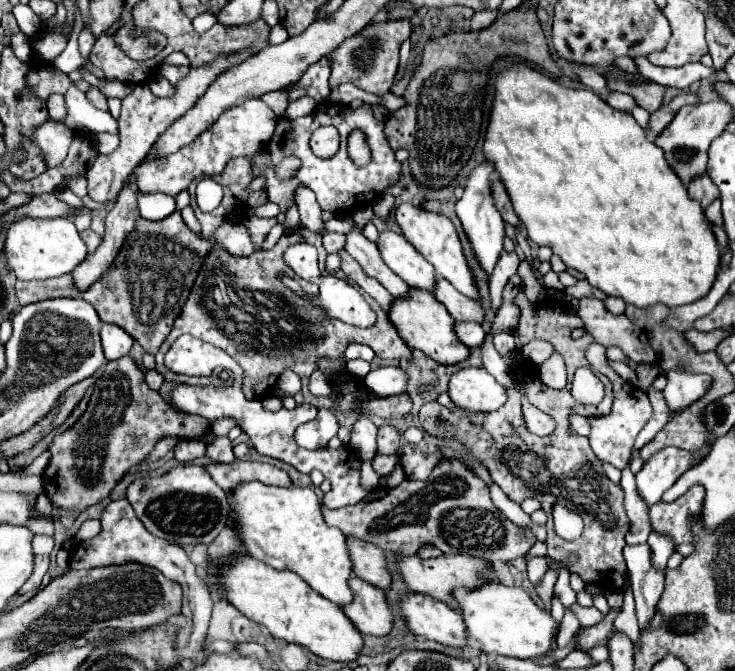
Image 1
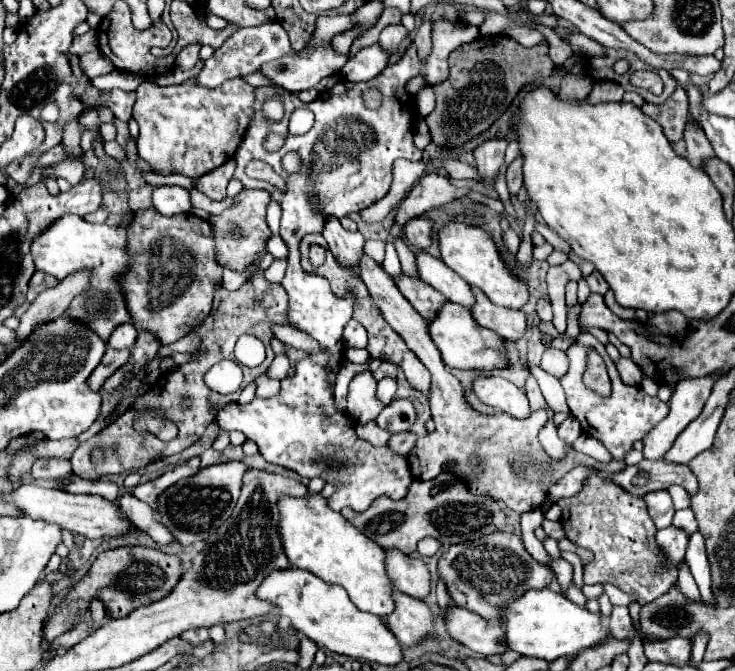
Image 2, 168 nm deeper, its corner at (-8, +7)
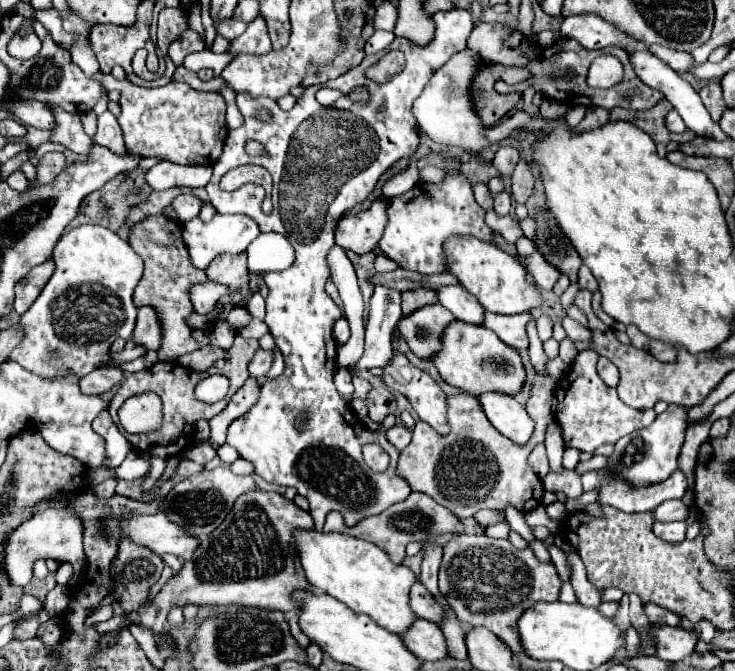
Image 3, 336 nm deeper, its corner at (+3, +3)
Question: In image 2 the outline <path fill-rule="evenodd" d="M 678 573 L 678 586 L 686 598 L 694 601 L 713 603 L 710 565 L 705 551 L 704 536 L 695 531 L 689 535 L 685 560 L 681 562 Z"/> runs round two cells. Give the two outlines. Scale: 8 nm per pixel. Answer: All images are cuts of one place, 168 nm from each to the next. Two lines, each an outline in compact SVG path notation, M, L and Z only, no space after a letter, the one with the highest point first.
M699 531L689 535L685 561L692 572L696 586L698 586L701 601L709 604L715 602L711 590L710 565L705 551L704 536Z
M685 560L681 562L679 566L678 573L678 586L680 586L680 591L686 595L686 598L692 599L694 601L700 601L701 596L699 593L698 586L696 586L695 579L692 572L689 569L688 563Z

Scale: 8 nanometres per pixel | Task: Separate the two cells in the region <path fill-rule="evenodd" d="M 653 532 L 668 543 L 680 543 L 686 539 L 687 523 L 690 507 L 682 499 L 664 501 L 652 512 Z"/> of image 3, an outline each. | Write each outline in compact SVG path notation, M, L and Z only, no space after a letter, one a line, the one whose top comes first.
M682 499L664 501L652 512L654 520L661 522L685 522L690 514L690 507Z
M654 520L652 528L655 535L663 539L663 541L680 543L680 541L686 539L688 525L684 522L661 522Z

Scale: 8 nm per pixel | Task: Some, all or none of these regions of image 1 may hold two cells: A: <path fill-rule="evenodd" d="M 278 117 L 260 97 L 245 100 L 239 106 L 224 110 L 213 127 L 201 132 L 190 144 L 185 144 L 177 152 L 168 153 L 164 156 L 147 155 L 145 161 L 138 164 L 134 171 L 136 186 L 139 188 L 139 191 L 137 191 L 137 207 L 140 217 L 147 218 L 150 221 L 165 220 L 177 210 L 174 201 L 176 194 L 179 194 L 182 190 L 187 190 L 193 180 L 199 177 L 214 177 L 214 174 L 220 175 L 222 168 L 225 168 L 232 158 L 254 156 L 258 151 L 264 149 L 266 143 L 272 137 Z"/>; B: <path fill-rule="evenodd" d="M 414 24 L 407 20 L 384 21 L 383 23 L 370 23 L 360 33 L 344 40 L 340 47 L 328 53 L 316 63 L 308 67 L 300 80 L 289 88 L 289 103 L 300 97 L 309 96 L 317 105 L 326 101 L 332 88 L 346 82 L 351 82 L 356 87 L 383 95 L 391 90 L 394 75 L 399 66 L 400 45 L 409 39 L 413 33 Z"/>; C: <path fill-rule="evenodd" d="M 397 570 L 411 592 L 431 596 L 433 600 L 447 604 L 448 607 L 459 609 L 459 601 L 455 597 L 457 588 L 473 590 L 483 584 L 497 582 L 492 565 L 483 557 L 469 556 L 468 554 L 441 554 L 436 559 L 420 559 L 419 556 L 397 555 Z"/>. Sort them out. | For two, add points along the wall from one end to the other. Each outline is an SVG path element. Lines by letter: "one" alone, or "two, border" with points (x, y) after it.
A: two, border (139, 191), (159, 191), (173, 197)
B: two, border (331, 53), (330, 75), (328, 79), (330, 89)
C: one

